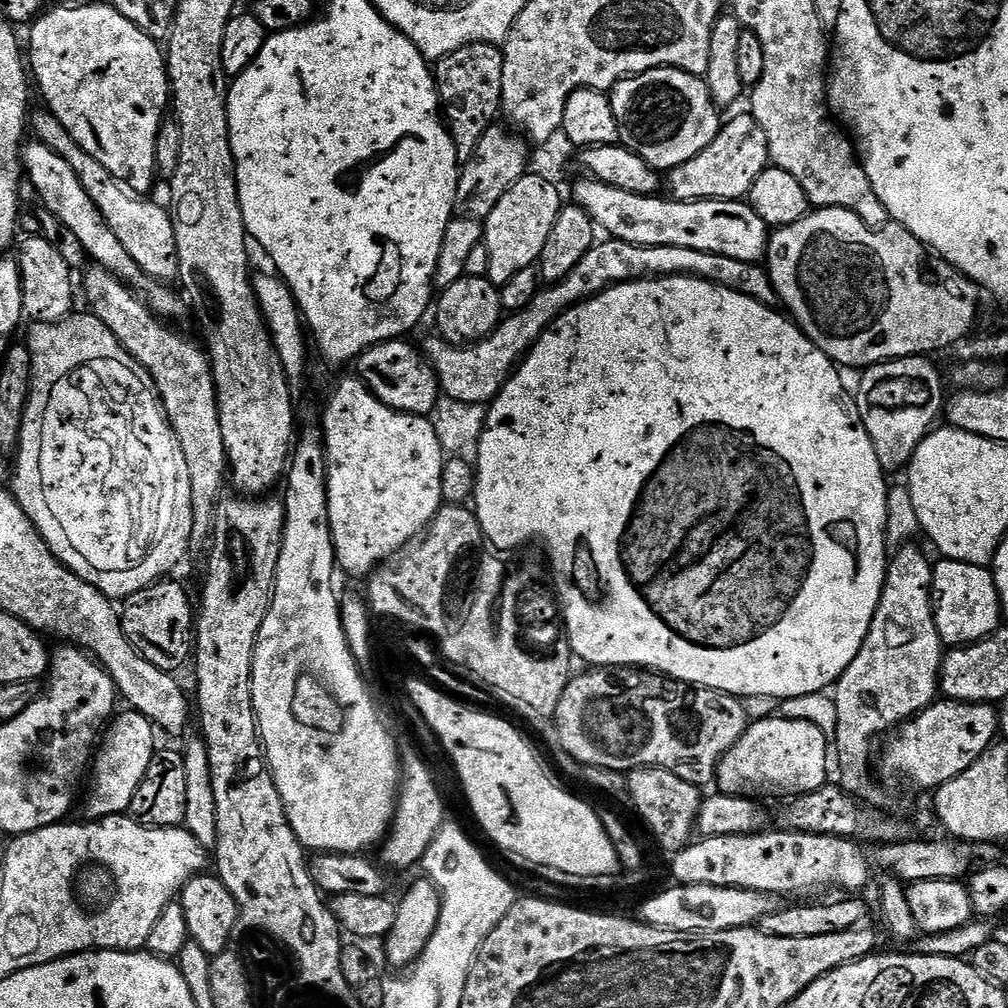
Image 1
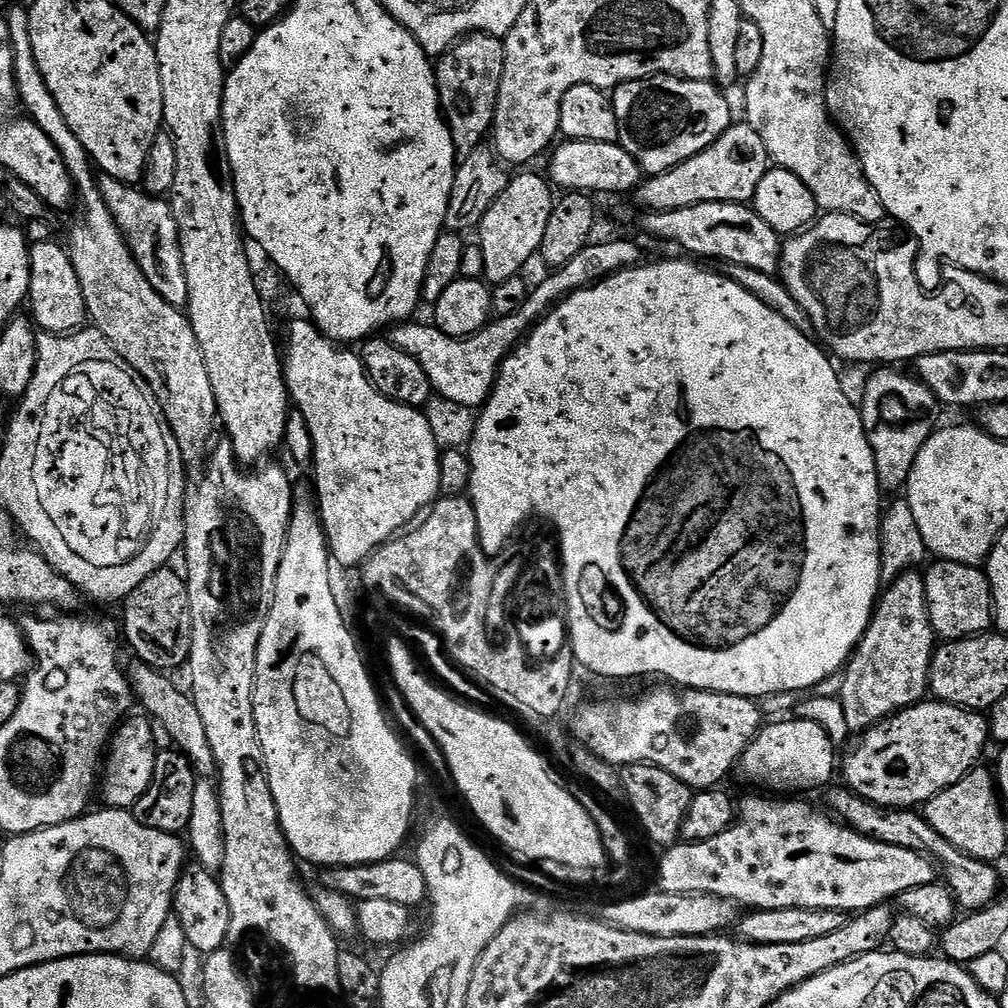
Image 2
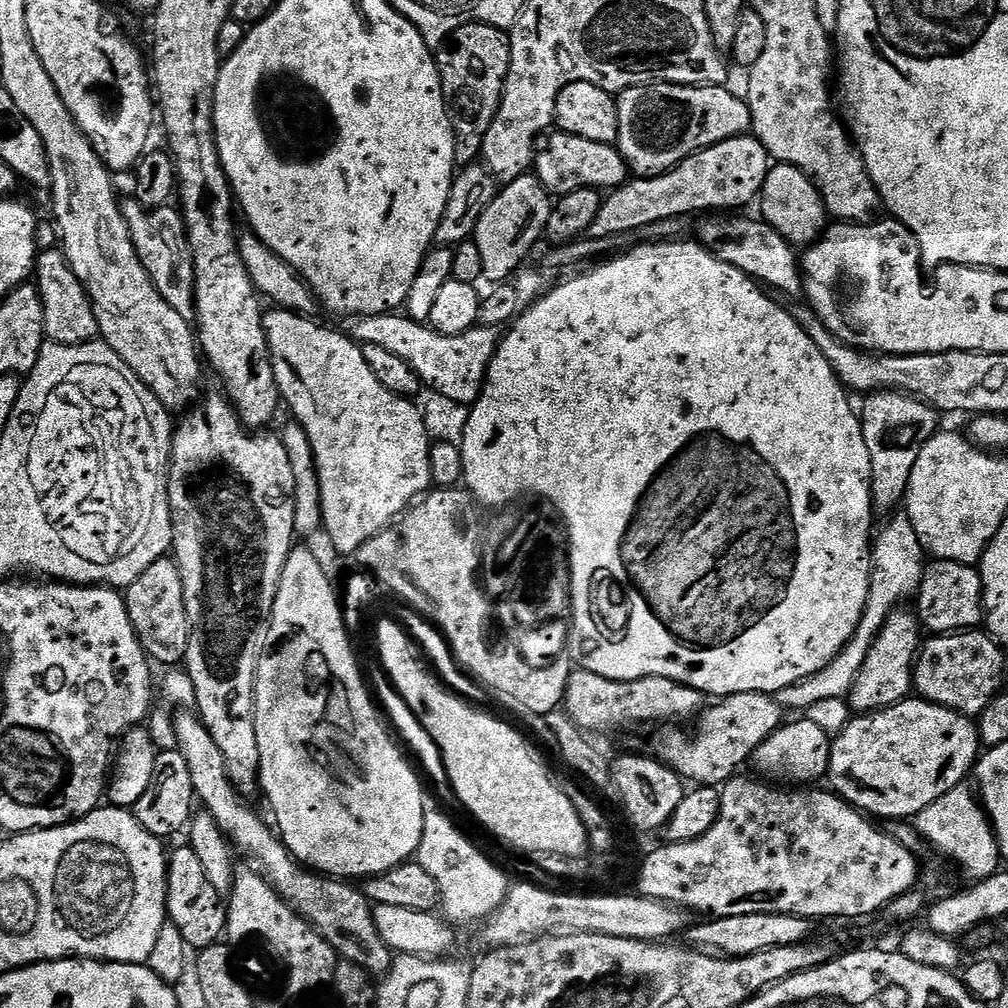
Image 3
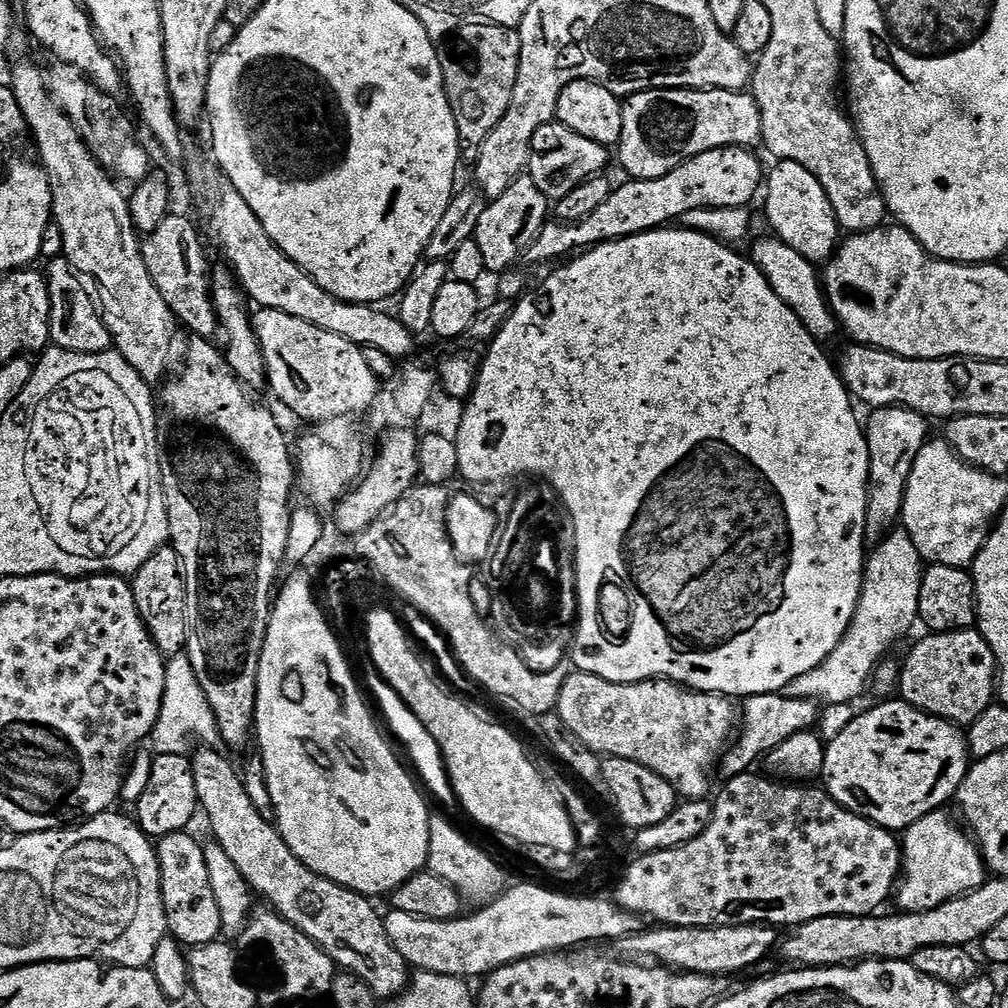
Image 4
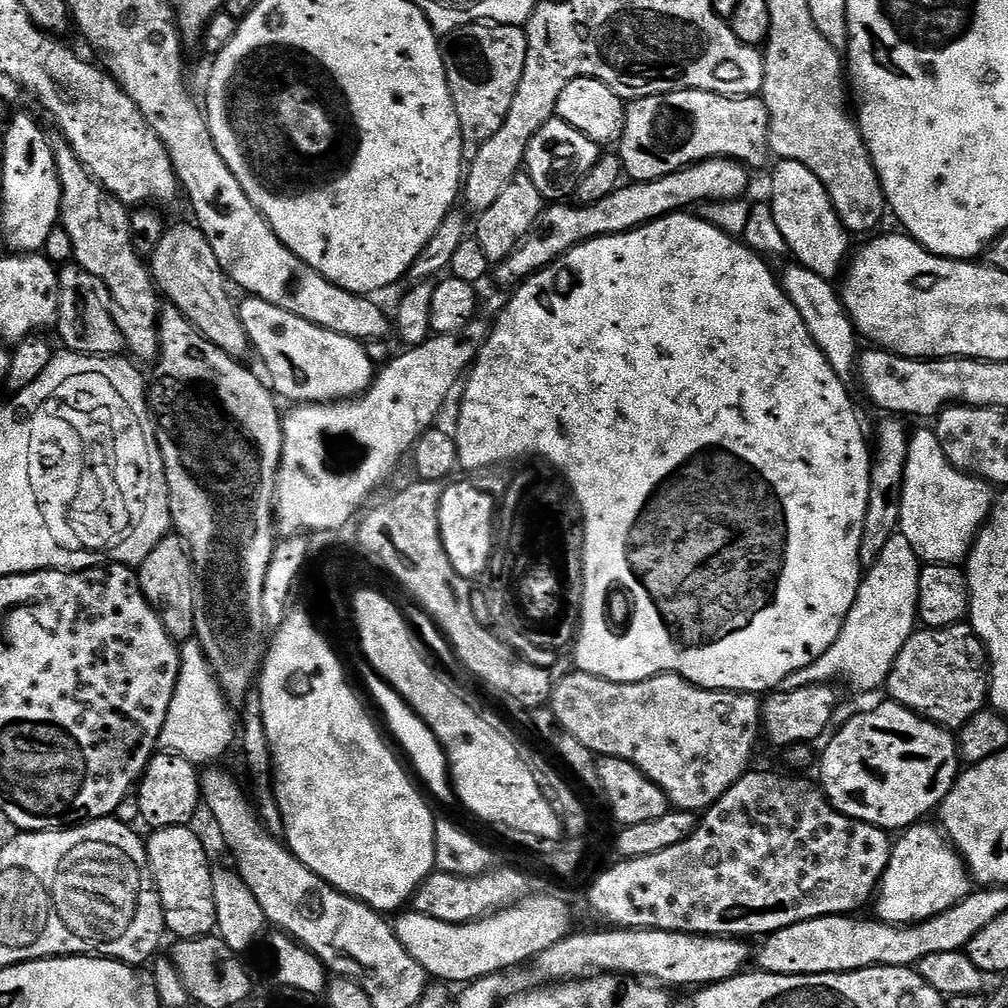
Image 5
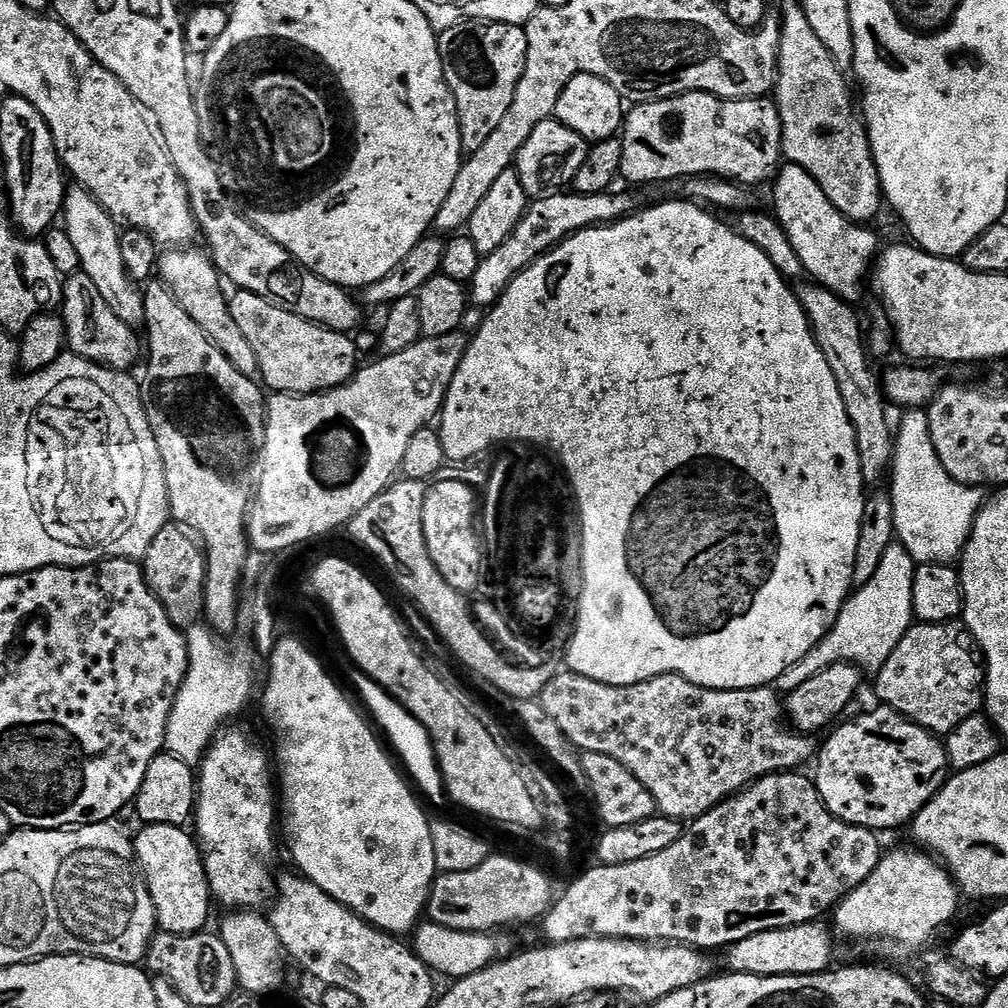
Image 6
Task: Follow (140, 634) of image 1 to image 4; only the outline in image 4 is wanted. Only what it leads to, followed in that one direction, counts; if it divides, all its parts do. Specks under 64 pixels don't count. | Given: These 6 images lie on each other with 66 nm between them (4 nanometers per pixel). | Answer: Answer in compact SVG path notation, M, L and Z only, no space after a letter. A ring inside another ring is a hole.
M165 546L158 549L131 577L132 593L138 614L158 650L169 658L183 653L188 646L188 611L186 610L186 586L184 567L175 547Z

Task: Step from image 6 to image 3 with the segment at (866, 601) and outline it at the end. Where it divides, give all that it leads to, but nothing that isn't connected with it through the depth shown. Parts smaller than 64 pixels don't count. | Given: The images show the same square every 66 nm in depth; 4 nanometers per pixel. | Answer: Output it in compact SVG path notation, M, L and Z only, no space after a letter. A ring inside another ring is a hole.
M896 514L889 520L892 521L881 532L879 529L878 535L870 545L872 577L870 578L868 601L850 642L846 642L844 649L825 668L818 670L818 674L814 674L794 686L786 686L786 690L778 690L774 693L778 706L783 708L785 713L804 714L807 708L816 702L827 699L845 699L854 684L854 678L858 676L858 670L862 668L862 662L866 660L866 654L870 652L874 638L882 630L886 618L903 605L900 603L907 596L915 597L919 593L920 580L924 576L926 567L926 553L922 542L907 514Z

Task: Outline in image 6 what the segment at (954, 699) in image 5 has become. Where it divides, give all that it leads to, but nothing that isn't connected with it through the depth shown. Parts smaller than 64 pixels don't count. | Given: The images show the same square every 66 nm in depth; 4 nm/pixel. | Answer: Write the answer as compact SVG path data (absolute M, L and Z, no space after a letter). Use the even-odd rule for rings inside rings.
M963 622L946 624L913 623L912 627L894 646L894 654L886 658L886 666L875 673L876 696L885 708L893 708L907 720L913 720L918 726L933 734L953 732L966 718L977 715L984 702L984 653Z

